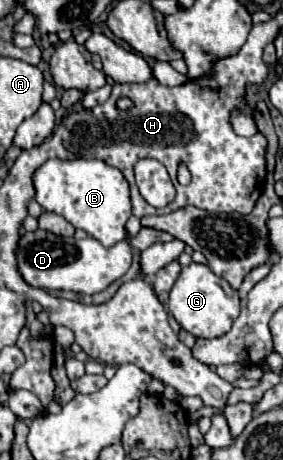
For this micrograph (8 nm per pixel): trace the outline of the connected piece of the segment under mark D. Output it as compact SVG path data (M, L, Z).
M46 230L24 232L16 248L18 270L26 284L42 290L72 290L78 294L96 294L102 292L108 284L118 280L132 262L132 250L126 240L116 242L114 246L102 246L96 238L86 236L82 240L56 236Z

